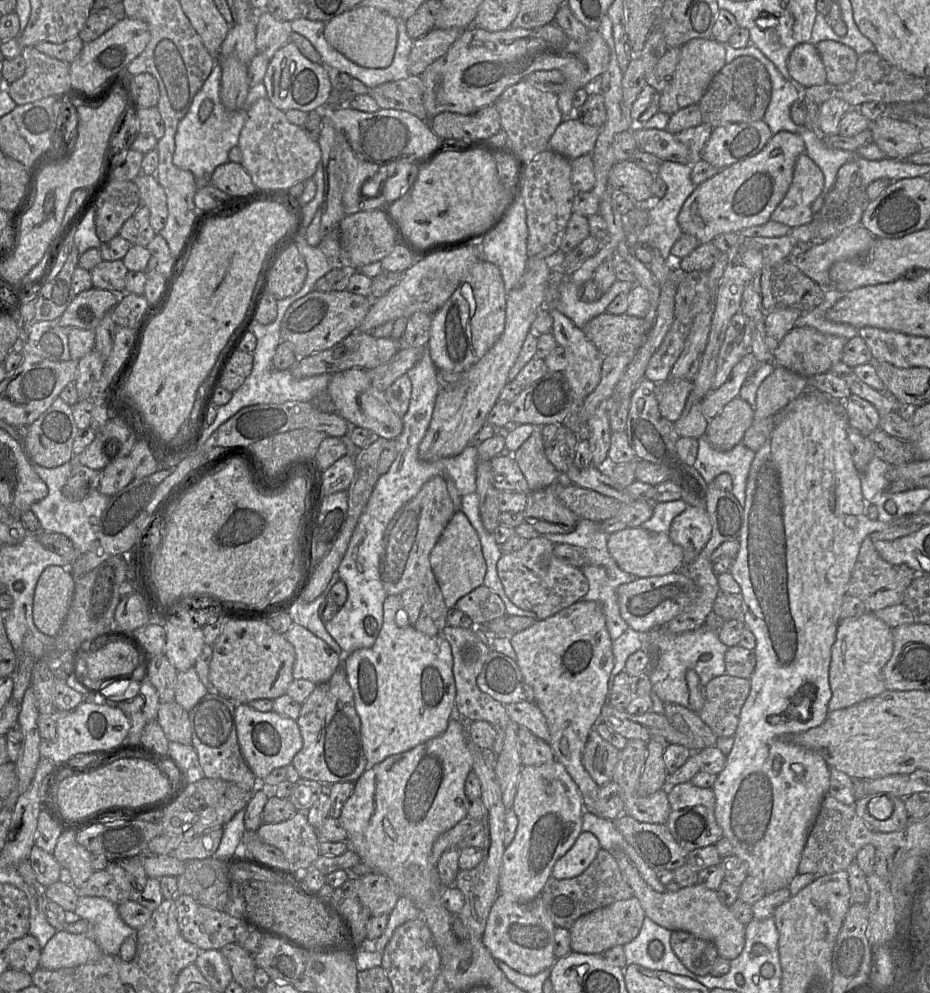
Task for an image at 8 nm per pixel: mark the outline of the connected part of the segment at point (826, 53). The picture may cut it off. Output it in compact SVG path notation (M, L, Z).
M830 40L818 42L815 47L824 64L827 83L838 85L852 78L859 57L852 48Z

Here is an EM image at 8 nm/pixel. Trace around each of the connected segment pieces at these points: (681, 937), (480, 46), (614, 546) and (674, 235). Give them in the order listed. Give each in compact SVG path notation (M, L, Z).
M672 931L670 944L680 962L698 976L709 975L719 957L712 942L685 931Z
M548 23L546 25L533 29L524 29L524 28L517 28L511 26L508 29L497 32L490 32L476 27L467 28L466 30L463 30L459 38L449 47L448 51L442 57L435 60L425 69L425 71L421 75L419 75L423 86L423 95L422 95L423 105L429 116L429 124L431 118L442 112L454 112L461 115L470 115L485 106L493 105L495 100L501 95L501 93L507 87L514 85L515 83L519 82L522 79L525 79L529 74L535 71L555 69L555 70L559 70L564 75L566 81L564 89L558 93L558 108L561 111L564 120L565 117L571 117L574 113L572 101L575 92L578 89L585 88L586 85L589 84L592 80L599 79L599 76L601 76L606 71L608 63L609 63L609 48L598 30L588 30L587 38L585 40L573 40L567 37L566 34L563 32L563 30L560 27L558 27L555 23Z
M640 527L626 528L610 534L607 547L619 568L637 578L667 575L684 565L683 549L664 532L648 531Z
M663 161L661 163L657 175L654 176L660 177L666 183L667 190L662 198L648 204L649 220L647 225L640 230L631 230L628 233L629 243L633 251L634 244L642 242L653 249L657 249L667 264L674 265L677 262L677 258L670 255L670 249L682 235L682 230L677 222L678 214L683 203L695 188L695 184L691 180L691 169L692 165L690 164L673 161Z

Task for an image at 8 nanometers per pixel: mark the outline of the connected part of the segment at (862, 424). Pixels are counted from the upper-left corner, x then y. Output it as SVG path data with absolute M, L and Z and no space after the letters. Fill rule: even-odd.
M850 395L843 400L843 407L849 425L859 430L862 435L867 437L879 427L879 412L870 402Z

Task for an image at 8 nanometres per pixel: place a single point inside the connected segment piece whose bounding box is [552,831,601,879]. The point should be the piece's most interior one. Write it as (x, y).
(584, 850)

